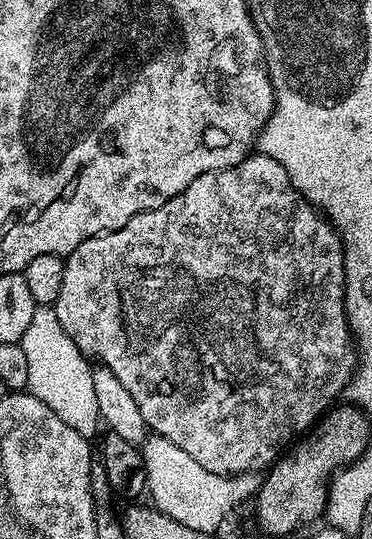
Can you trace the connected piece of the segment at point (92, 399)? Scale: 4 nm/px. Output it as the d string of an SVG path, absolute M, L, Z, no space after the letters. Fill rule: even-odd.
M37 307L33 311L33 319L25 331L21 344L25 351L25 360L29 362L27 389L31 396L41 399L41 403L45 403L45 407L49 407L53 411L53 415L57 415L57 419L61 419L61 423L73 427L73 431L77 431L77 435L88 439L94 438L95 428L100 428L101 422L97 407L97 394L93 392L93 375L91 374L93 365L88 358L84 357L83 352L77 347L77 343L73 343L73 339L69 339L69 335L65 335L65 327L61 327L61 319L57 319L54 308ZM67 409L71 413L75 413L79 409L79 417L67 414Z

